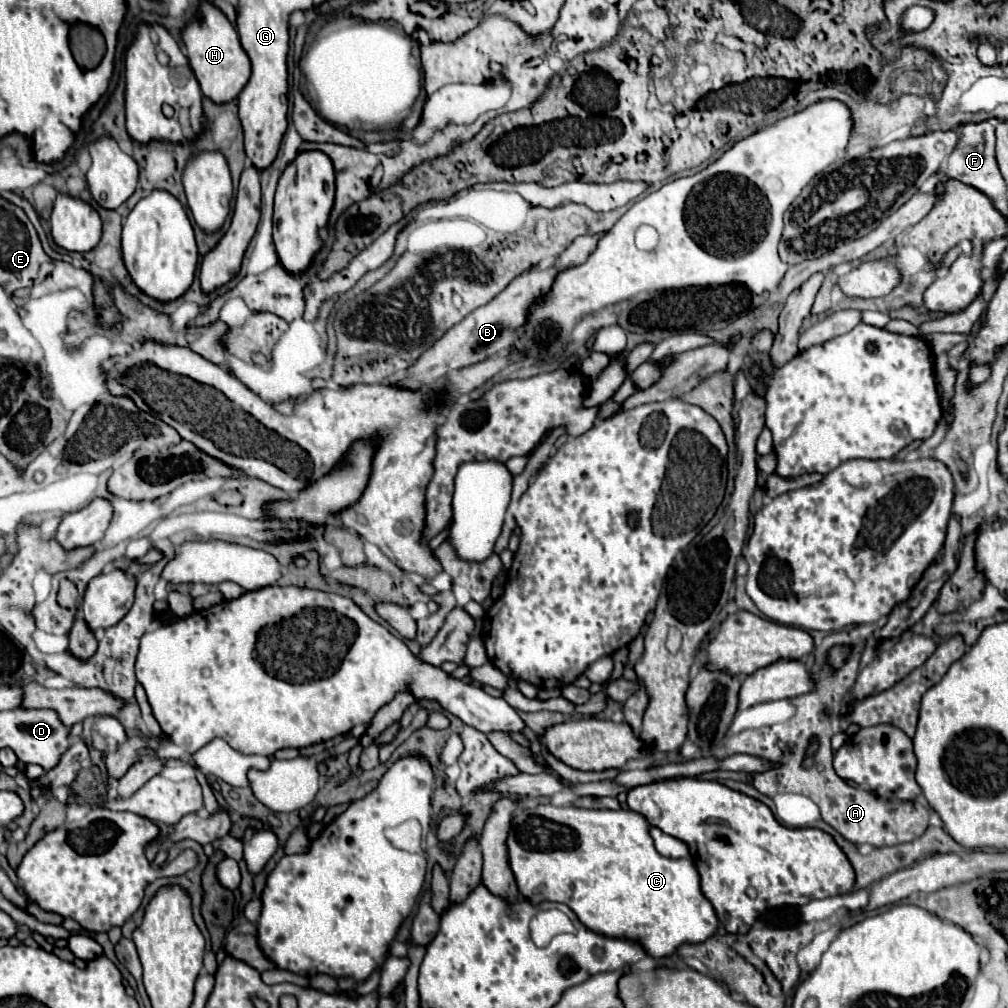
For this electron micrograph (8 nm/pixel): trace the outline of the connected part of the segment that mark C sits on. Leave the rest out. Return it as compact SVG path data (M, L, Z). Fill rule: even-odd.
M539 805L525 809L523 825L511 829L507 839L509 865L515 873L519 893L531 903L557 901L565 903L579 921L605 937L629 939L649 957L671 957L683 943L697 945L717 933L719 919L713 905L699 893L699 873L689 857L669 859L657 853L649 823L639 813L627 809L581 809Z

